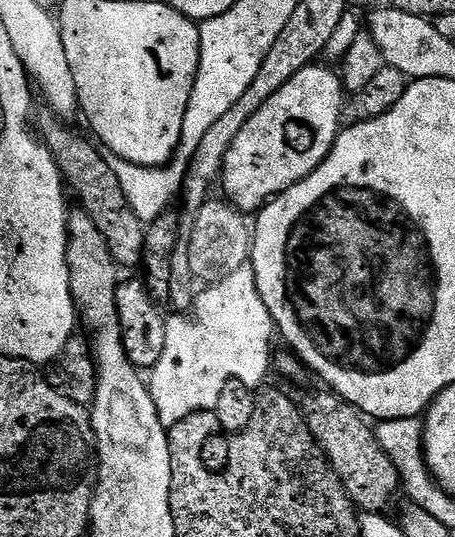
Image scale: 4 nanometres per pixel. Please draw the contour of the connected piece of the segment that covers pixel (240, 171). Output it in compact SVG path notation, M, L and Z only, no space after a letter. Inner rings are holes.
M314 62L299 70L283 90L259 106L243 130L239 130L235 142L231 142L219 180L222 185L225 183L224 199L238 212L260 212L274 196L310 176L333 148L342 127L341 103L346 103L347 93L340 75L319 65Z

